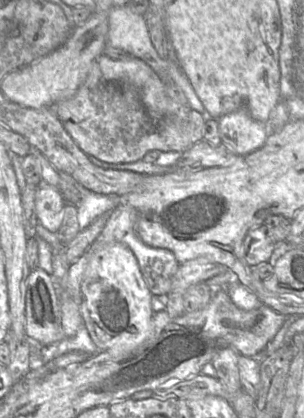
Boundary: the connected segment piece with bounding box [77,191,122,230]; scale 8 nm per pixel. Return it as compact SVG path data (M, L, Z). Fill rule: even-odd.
M85 191L85 195L77 205L80 230L89 226L102 215L109 214L122 203L119 195L107 195Z

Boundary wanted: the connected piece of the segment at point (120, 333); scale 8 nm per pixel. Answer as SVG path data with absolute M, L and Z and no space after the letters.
M119 242L96 248L81 282L83 325L99 351L128 353L141 346L150 333L153 310L148 289L133 252Z

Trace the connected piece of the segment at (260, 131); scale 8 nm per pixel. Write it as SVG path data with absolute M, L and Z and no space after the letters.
M238 110L218 119L221 143L235 154L246 155L261 148L269 134L267 123L255 120L247 111Z

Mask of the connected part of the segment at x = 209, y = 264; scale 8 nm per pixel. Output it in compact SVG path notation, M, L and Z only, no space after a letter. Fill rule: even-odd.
M207 257L180 263L172 279L170 292L182 291L189 286L205 282L224 272L227 267L220 265Z

